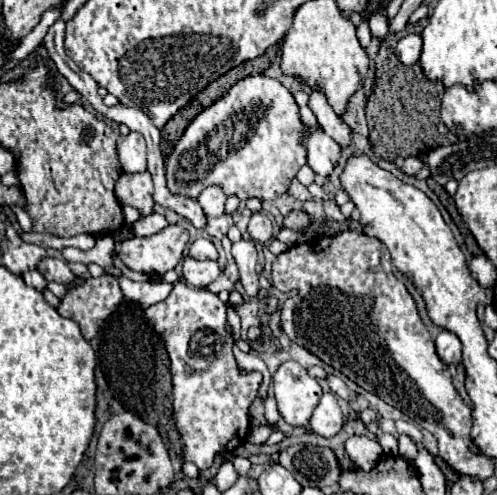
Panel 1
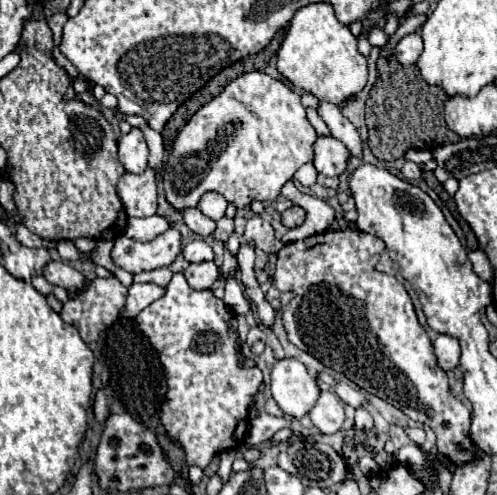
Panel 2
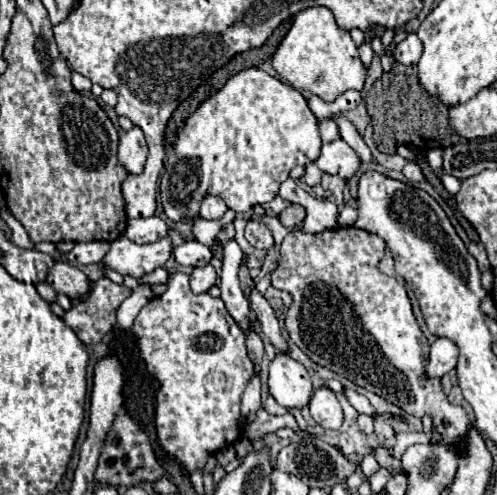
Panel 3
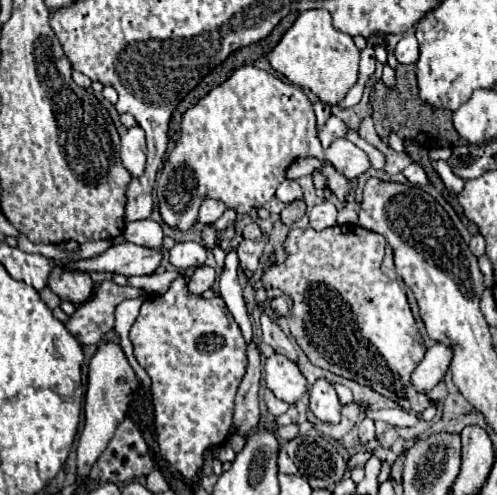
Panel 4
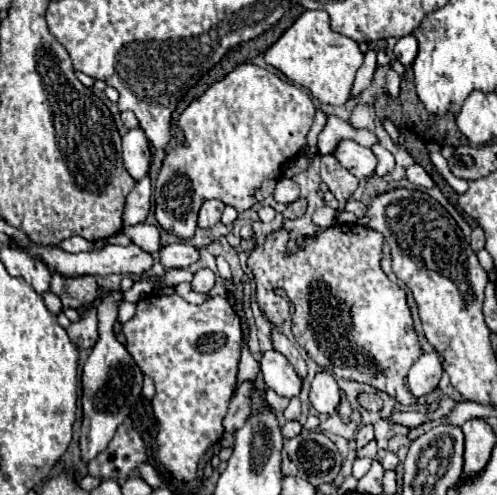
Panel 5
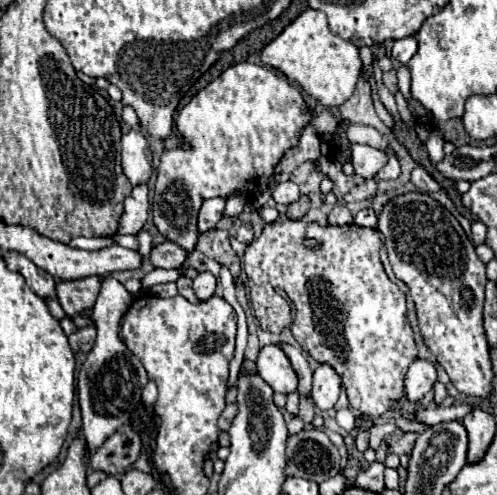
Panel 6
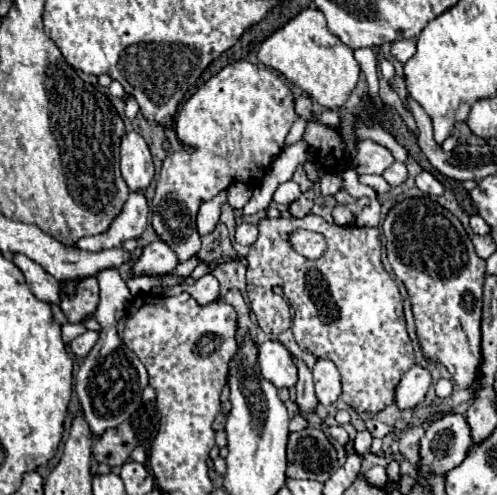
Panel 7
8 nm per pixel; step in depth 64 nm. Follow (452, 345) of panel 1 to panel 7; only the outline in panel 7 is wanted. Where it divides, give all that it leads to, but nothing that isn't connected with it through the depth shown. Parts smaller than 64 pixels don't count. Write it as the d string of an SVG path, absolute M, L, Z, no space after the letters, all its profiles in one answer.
M414 364L402 376L402 380L400 380L398 388L396 388L396 404L398 404L398 408L400 410L416 408L424 400L428 388L430 388L430 382L432 382L432 374L428 372L428 368Z

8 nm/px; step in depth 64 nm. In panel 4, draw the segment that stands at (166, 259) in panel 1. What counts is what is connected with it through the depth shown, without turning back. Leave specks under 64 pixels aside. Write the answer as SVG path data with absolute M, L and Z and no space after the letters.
M132 242L112 244L102 256L90 260L78 260L68 268L80 272L110 272L124 276L144 276L154 274L162 260L160 248L144 248Z

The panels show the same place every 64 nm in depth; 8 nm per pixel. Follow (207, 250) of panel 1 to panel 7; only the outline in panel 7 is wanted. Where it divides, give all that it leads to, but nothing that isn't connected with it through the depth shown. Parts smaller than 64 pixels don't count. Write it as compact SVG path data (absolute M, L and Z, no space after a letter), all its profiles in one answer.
M156 240L148 244L134 264L134 274L160 274L160 272L172 272L178 266L176 252L168 248L162 240Z

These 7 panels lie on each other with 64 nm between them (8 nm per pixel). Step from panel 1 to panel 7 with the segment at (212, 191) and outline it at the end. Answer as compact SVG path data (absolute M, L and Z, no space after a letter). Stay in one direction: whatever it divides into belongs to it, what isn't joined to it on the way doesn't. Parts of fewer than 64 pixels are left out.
M222 192L222 194L218 194L216 198L212 198L212 200L208 200L208 202L204 202L204 204L200 206L198 218L196 218L200 236L212 232L214 226L220 222L220 212L222 212L222 204L224 204L224 202L226 202L226 194Z

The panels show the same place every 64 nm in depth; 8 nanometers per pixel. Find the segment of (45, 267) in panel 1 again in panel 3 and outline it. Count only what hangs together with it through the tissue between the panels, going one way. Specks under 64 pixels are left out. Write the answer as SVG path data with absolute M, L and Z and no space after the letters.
M56 262L46 276L46 282L56 290L64 292L68 298L82 298L90 290L90 282L82 270L70 266L68 262Z

